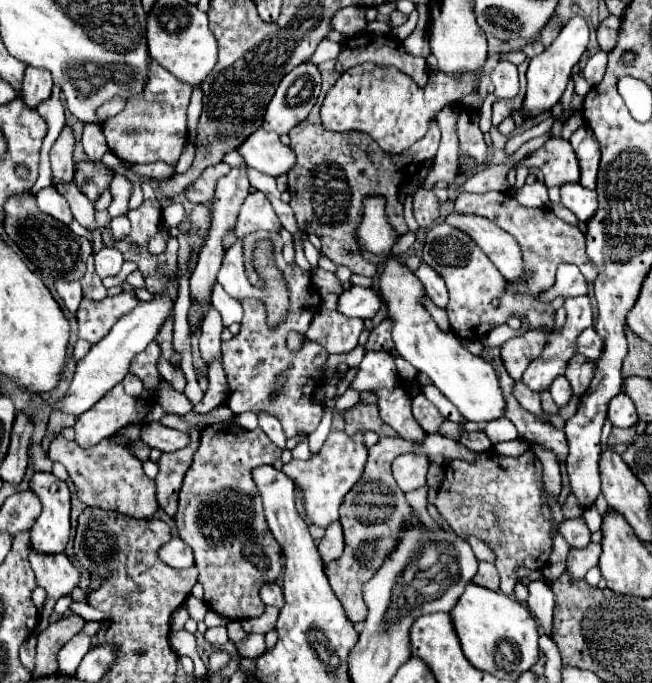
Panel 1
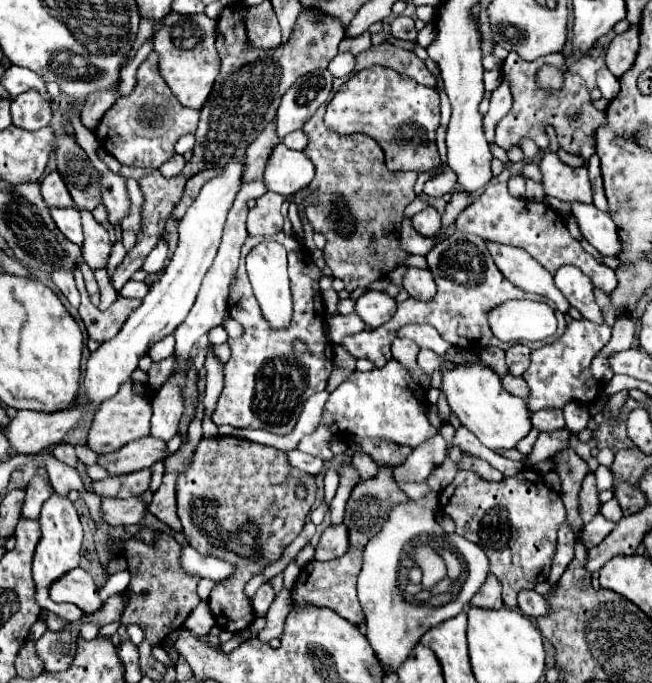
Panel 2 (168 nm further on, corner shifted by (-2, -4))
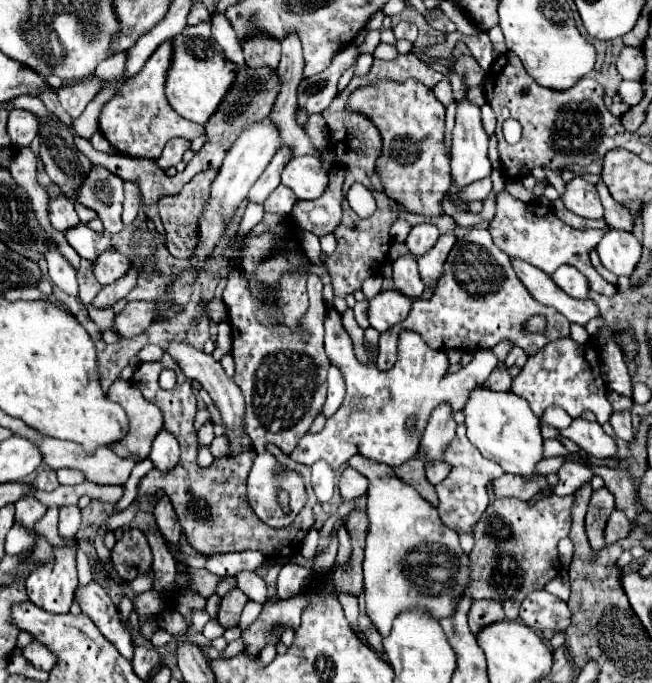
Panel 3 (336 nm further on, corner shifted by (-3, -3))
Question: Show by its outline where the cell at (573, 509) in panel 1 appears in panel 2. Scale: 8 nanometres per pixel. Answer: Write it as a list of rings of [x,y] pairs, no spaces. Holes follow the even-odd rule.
[[[587,474],[579,492],[579,516],[583,522],[589,522],[599,512],[599,494],[595,488],[595,476]]]

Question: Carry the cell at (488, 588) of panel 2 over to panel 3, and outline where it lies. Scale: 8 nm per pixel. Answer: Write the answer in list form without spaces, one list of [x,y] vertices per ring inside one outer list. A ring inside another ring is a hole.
[[[492,599],[472,601],[470,613],[468,613],[468,625],[474,635],[480,633],[480,629],[484,629],[484,625],[492,625],[502,619],[504,619],[504,611],[498,601],[492,601]]]

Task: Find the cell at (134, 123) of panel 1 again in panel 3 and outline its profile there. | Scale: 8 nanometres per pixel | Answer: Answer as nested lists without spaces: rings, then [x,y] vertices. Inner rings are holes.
[[[164,41],[146,61],[140,75],[136,75],[132,81],[126,81],[118,91],[112,95],[112,99],[104,105],[100,113],[100,131],[110,141],[110,145],[128,157],[142,157],[142,159],[158,159],[164,145],[174,139],[182,137],[188,141],[194,141],[196,137],[204,135],[202,125],[194,125],[192,121],[180,117],[164,95],[166,85],[166,73],[172,63],[172,41]]]

